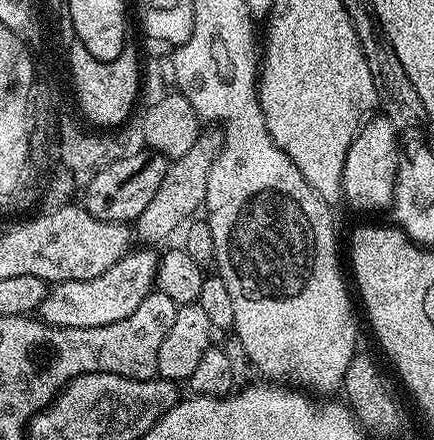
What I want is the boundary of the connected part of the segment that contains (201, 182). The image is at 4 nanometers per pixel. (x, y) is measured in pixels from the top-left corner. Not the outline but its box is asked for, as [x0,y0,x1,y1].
[132,131,222,246]

